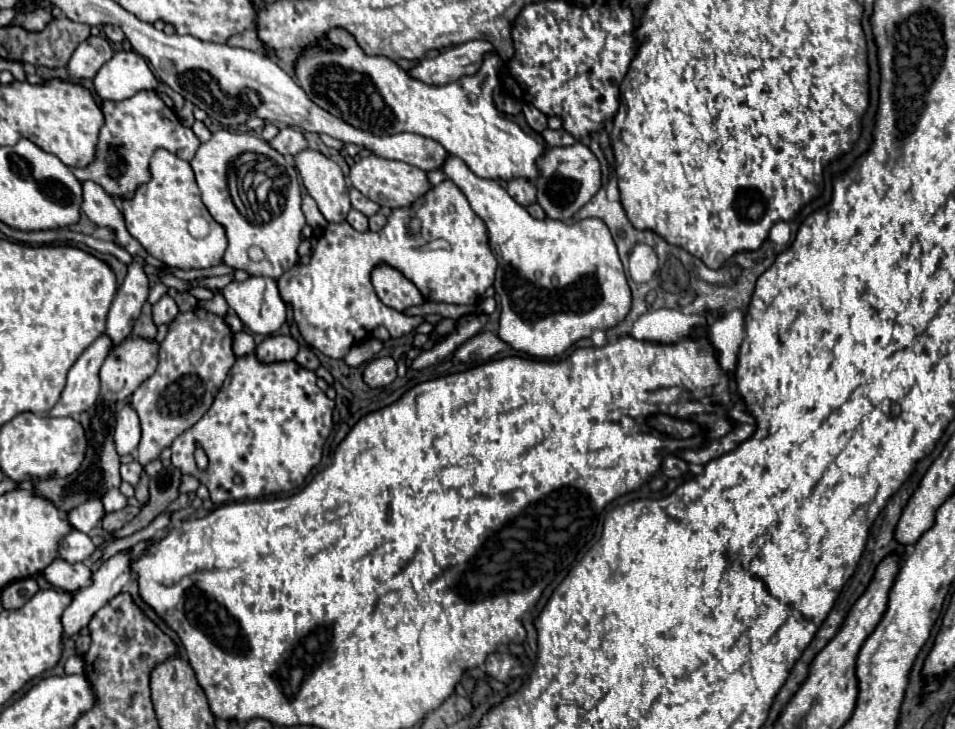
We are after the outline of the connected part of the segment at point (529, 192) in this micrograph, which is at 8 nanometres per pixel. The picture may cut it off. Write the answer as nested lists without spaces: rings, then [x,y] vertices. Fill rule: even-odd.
[[[514,179],[508,183],[508,195],[522,207],[536,203],[536,187],[526,183],[526,179]]]

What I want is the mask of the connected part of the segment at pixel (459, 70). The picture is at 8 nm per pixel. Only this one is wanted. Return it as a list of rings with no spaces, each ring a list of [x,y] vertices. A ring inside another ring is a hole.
[[[466,41],[448,51],[442,51],[434,59],[418,61],[408,75],[428,85],[448,85],[458,81],[464,75],[474,75],[486,51],[492,51],[488,41]]]

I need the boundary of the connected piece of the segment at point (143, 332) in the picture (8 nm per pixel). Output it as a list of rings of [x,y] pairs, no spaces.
[[[146,303],[142,307],[142,315],[138,317],[138,323],[134,325],[132,335],[142,337],[142,339],[154,339],[156,337],[156,327],[152,323],[152,305],[150,303]]]

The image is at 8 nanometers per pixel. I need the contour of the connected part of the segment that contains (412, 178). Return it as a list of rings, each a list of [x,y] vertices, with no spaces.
[[[376,155],[364,157],[360,161],[356,161],[350,167],[350,183],[362,191],[368,199],[374,199],[380,207],[384,207],[386,211],[398,209],[398,207],[410,207],[416,199],[420,199],[422,195],[426,195],[430,191],[430,181],[428,181],[428,173],[412,167],[408,163],[402,161],[388,161],[388,159],[378,159]]]

